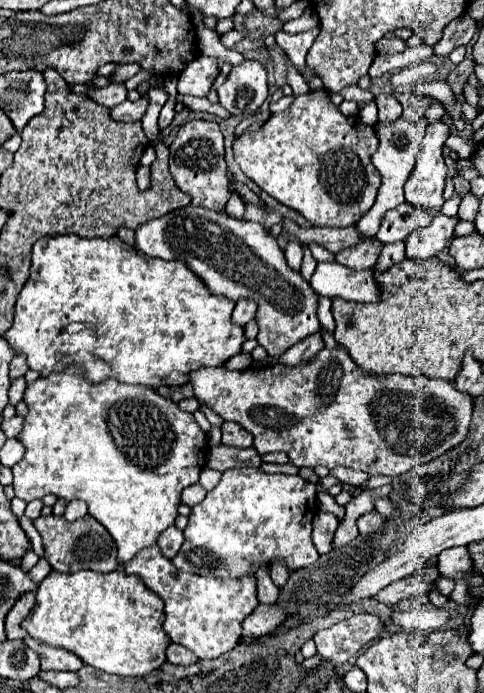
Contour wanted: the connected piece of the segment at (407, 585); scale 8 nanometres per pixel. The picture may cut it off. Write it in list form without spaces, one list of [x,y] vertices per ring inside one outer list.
[[[406,576],[402,580],[386,586],[374,598],[378,602],[384,602],[384,604],[396,604],[396,602],[400,602],[404,598],[410,598],[410,596],[416,596],[416,594],[422,594],[422,592],[430,592],[434,588],[436,588],[436,580],[434,582],[422,582],[416,576]]]

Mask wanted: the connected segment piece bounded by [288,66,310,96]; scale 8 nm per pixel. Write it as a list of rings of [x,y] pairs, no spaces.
[[[290,66],[290,72],[288,72],[288,84],[292,86],[292,90],[294,90],[294,94],[296,94],[296,96],[302,96],[302,94],[310,92],[310,88],[308,88],[306,80],[304,80],[302,76],[298,76],[298,72],[296,72],[292,66]]]

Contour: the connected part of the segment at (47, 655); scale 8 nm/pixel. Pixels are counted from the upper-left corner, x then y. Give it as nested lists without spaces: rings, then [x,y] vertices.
[[[26,636],[24,642],[28,644],[28,648],[32,648],[40,656],[42,670],[68,670],[68,672],[78,672],[84,666],[84,662],[80,658],[72,656],[72,652],[64,652],[64,648],[52,648],[52,646],[34,642],[30,636]]]

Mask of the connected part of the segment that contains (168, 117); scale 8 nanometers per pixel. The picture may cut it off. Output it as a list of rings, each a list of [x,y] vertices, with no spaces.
[[[170,96],[170,100],[164,104],[164,108],[162,108],[162,112],[160,112],[160,120],[158,120],[158,126],[160,126],[160,130],[164,130],[164,128],[168,128],[170,126],[170,122],[174,120],[174,98]]]

